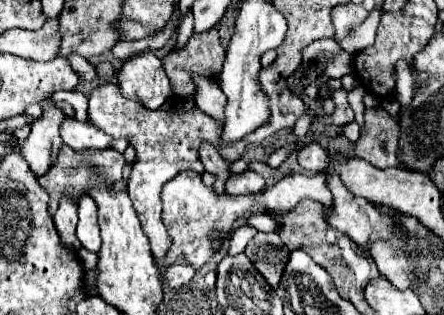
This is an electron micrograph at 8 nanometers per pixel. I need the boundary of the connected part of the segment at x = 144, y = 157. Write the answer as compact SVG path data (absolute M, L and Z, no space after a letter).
M113 82L101 84L91 92L89 120L105 134L109 134L113 138L129 140L129 144L135 148L137 160L133 164L127 192L133 202L133 208L137 210L141 228L143 228L145 236L149 238L153 256L159 262L159 272L165 272L163 260L165 260L171 240L161 222L161 198L159 198L161 188L169 178L173 178L181 170L193 170L199 174L205 172L201 158L199 158L199 144L209 142L215 148L219 148L223 124L219 120L213 120L199 108L195 108L193 112L185 110L185 100L175 98L175 96L171 96L161 108L149 110L149 108L141 106L139 102L125 98L119 92L117 84L113 84Z

